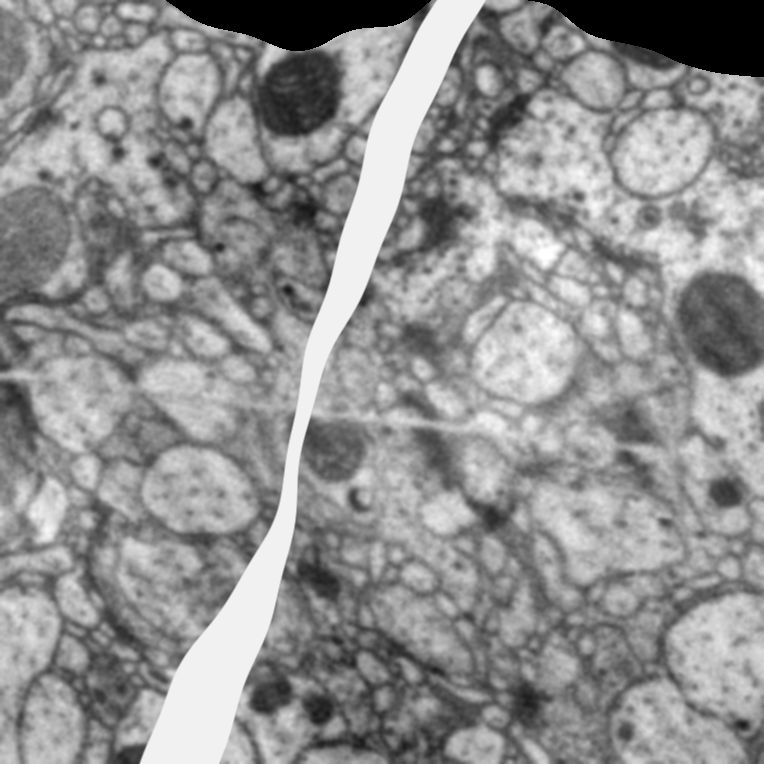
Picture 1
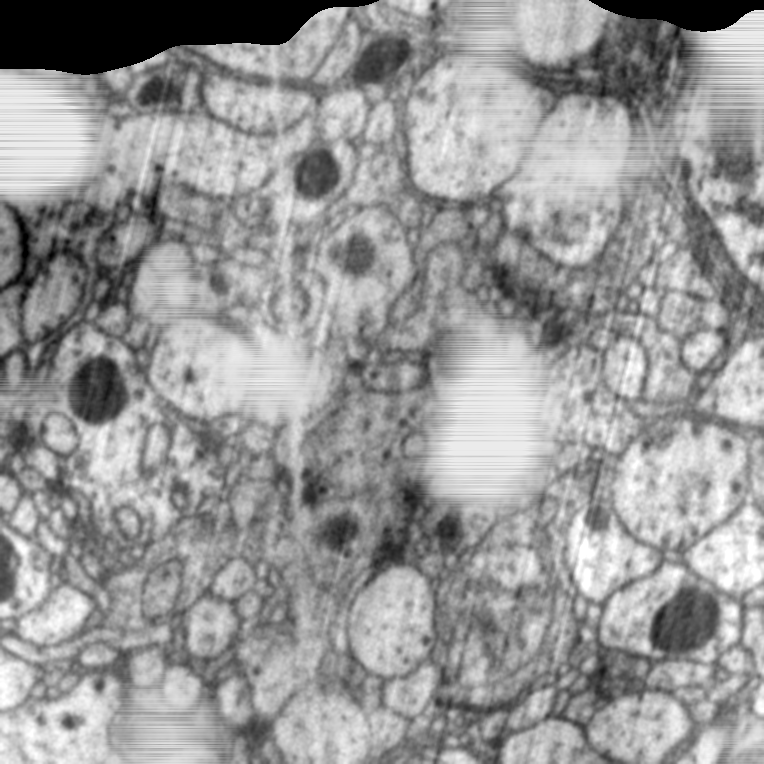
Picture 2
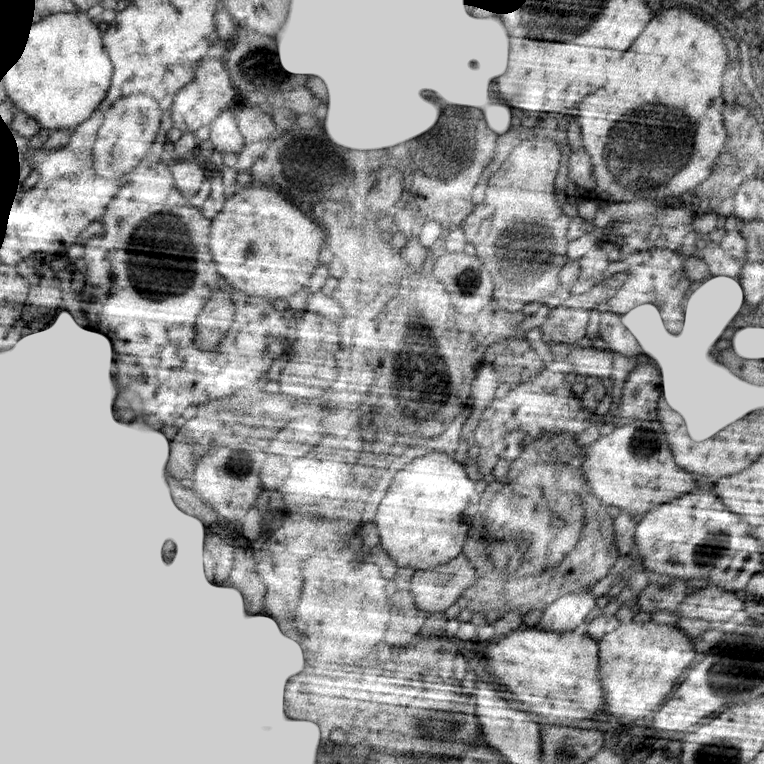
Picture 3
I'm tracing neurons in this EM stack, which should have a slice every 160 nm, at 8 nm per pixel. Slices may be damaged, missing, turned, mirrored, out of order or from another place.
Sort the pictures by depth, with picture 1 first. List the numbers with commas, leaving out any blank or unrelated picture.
1, 2, 3

